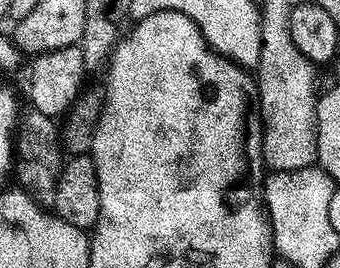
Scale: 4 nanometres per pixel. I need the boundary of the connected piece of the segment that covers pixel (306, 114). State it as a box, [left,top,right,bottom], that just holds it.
[255,50,318,172]

